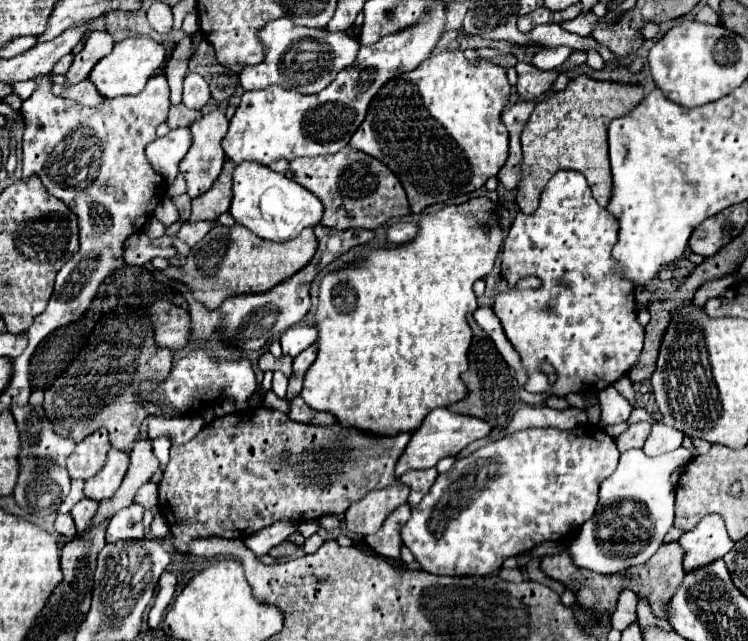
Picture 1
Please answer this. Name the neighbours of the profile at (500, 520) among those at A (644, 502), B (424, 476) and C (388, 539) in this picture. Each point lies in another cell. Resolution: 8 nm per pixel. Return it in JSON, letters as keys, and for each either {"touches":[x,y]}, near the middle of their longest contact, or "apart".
{"A":{"touches":[598,498]},"B":{"touches":[426,493]},"C":{"touches":[404,524]}}

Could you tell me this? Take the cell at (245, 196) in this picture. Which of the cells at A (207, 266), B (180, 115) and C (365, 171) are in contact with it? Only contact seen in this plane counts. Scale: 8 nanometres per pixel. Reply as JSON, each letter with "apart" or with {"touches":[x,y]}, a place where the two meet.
{"A":{"touches":[269,239]},"B":"apart","C":{"touches":[309,191]}}

